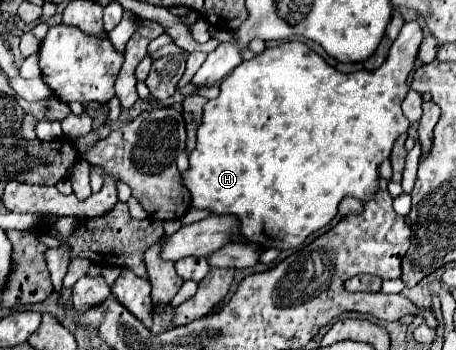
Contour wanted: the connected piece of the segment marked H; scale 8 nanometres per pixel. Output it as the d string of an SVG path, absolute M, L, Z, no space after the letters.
M417 21L405 23L399 31L399 37L393 41L385 63L375 71L361 69L357 73L341 73L335 67L327 65L327 61L319 53L311 51L301 41L285 41L279 47L265 49L263 55L253 57L251 61L243 61L235 71L231 71L221 81L219 97L209 99L203 107L203 123L197 131L197 147L189 155L189 171L183 173L183 181L187 183L187 189L191 193L191 205L197 207L197 209L211 209L217 215L237 215L241 219L241 233L249 241L257 243L261 249L267 249L267 247L291 249L291 247L301 245L311 233L329 225L331 219L337 215L337 205L341 203L343 197L355 195L361 203L373 199L375 193L379 191L379 165L391 155L391 149L393 149L395 141L399 139L399 135L407 133L407 129L409 129L409 121L401 113L401 101L405 99L405 95L409 91L407 77L413 71L415 57L417 57L421 41L423 41L423 31L421 31L419 23Z

